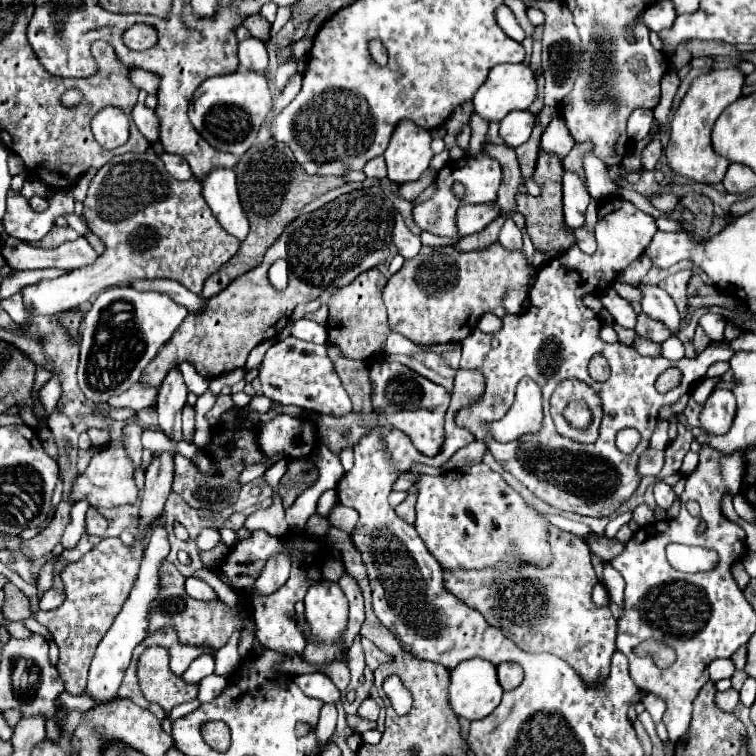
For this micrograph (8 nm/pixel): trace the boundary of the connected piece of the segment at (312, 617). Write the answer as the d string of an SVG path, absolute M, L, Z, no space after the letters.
M323 580L323 584L313 584L307 590L307 596L305 596L303 602L305 602L305 618L311 624L311 642L307 642L303 660L307 664L315 664L315 666L327 664L335 658L337 660L347 660L345 652L339 646L339 640L341 640L341 634L347 628L349 604L347 604L347 598L345 598L343 590L339 588L339 584L331 582L331 580Z

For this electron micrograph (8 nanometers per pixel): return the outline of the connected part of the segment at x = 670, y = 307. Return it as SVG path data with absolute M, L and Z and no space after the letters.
M639 284L637 288L641 290L641 296L643 296L641 298L643 312L655 320L661 320L663 324L667 324L671 332L677 332L677 328L681 326L681 318L679 318L679 312L677 312L671 296L665 290L661 290L659 286Z

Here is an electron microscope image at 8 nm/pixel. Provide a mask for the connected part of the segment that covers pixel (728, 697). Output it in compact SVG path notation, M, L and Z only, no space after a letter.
M729 688L725 692L717 692L717 706L725 712L733 712L735 706L737 706L737 690L735 688Z

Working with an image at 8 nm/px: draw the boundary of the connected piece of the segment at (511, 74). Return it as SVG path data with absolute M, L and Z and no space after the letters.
M499 64L489 72L487 82L475 92L473 106L481 118L485 118L489 122L493 122L493 120L501 122L513 110L527 110L535 98L537 98L537 78L535 78L535 72L531 66Z

